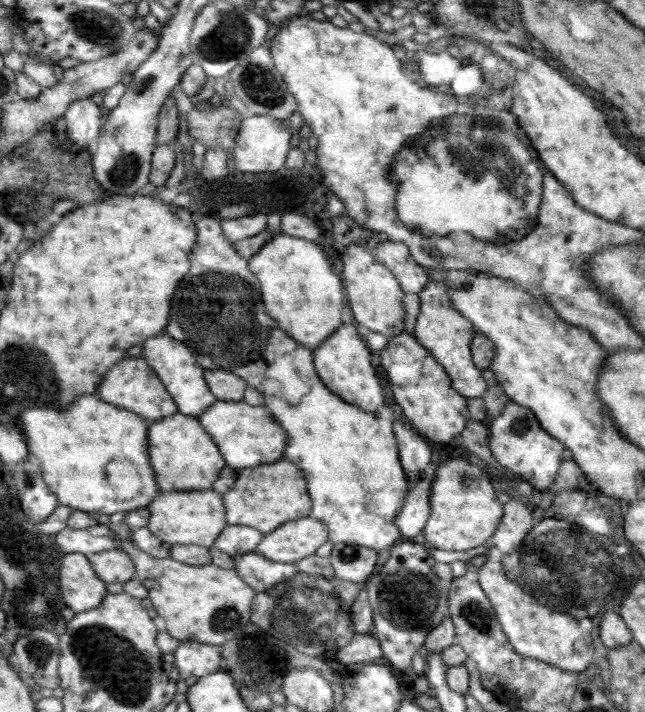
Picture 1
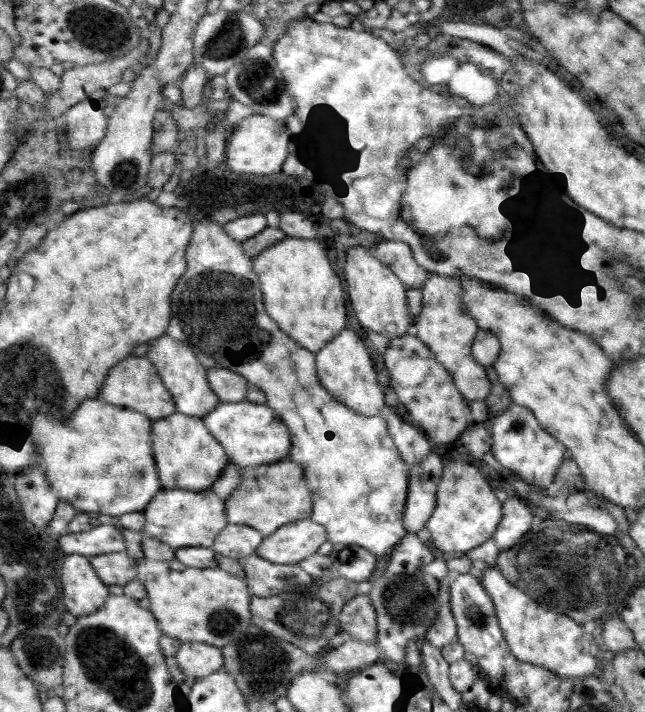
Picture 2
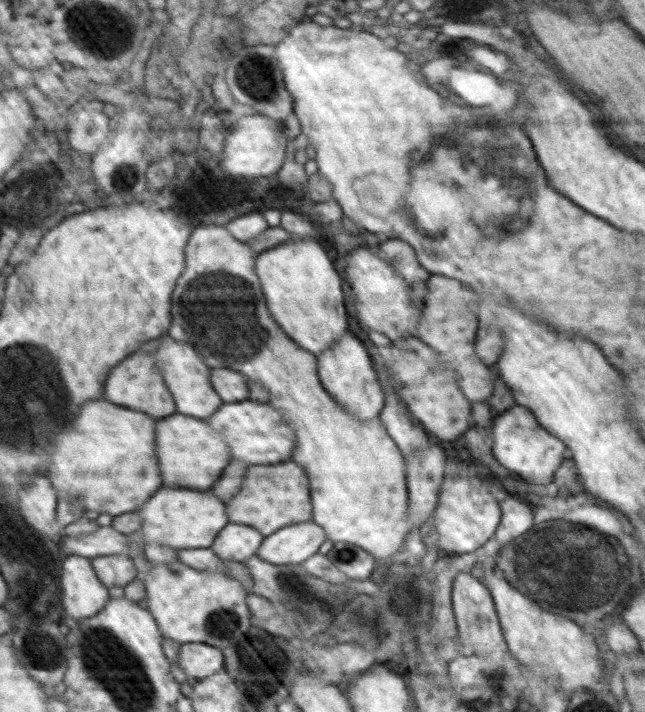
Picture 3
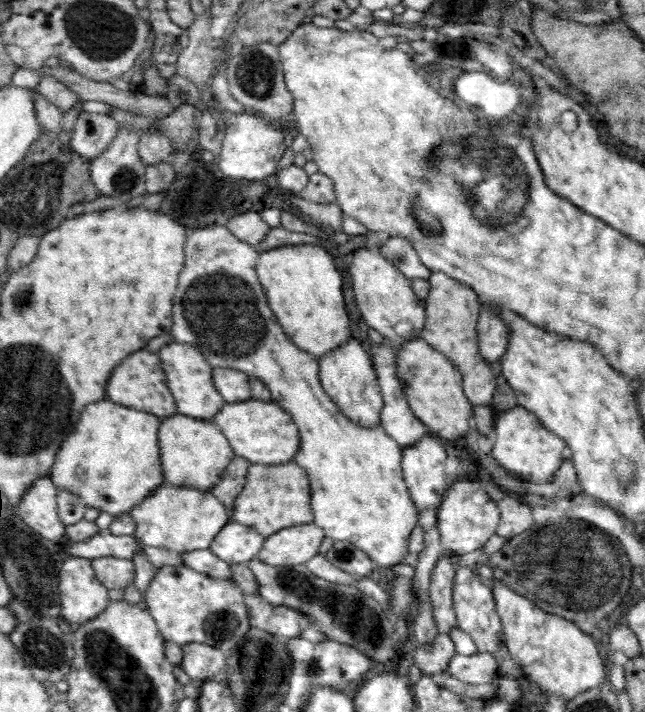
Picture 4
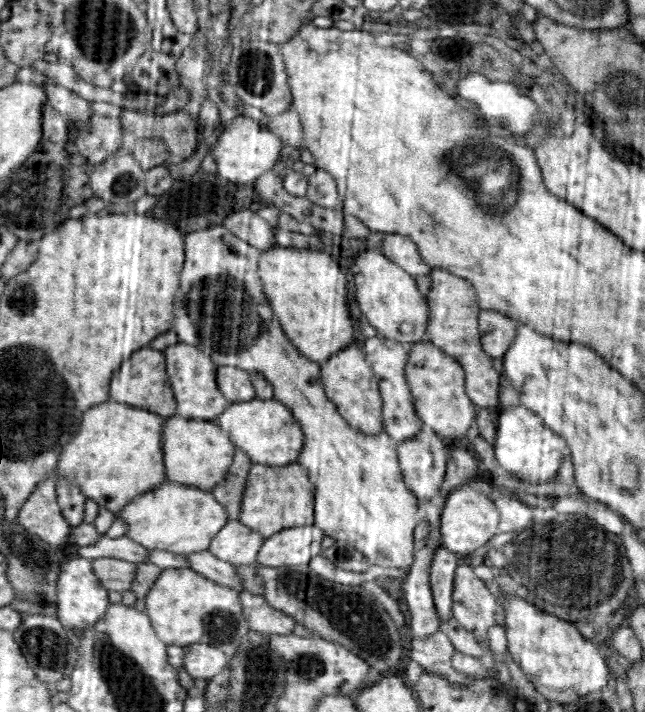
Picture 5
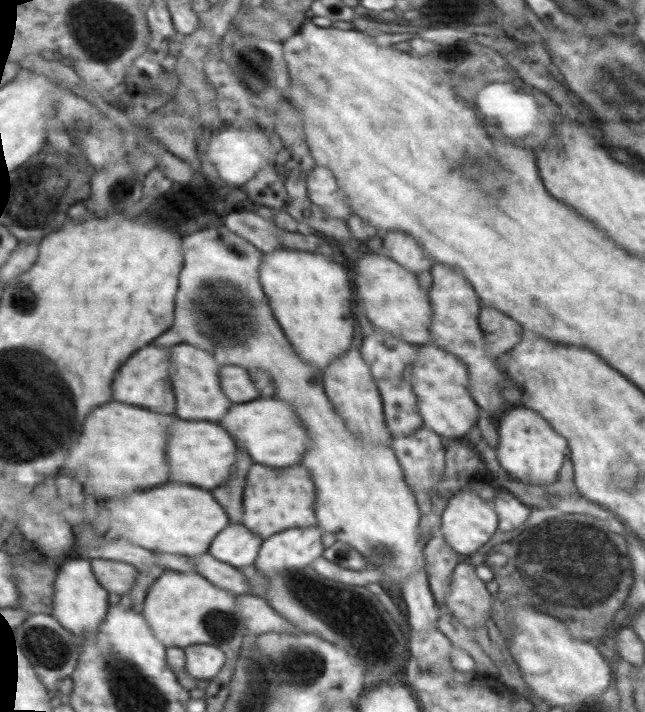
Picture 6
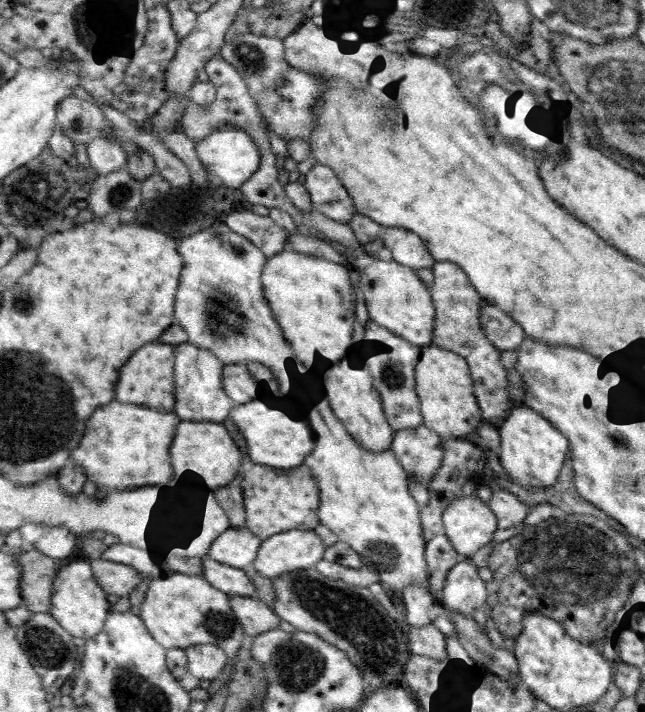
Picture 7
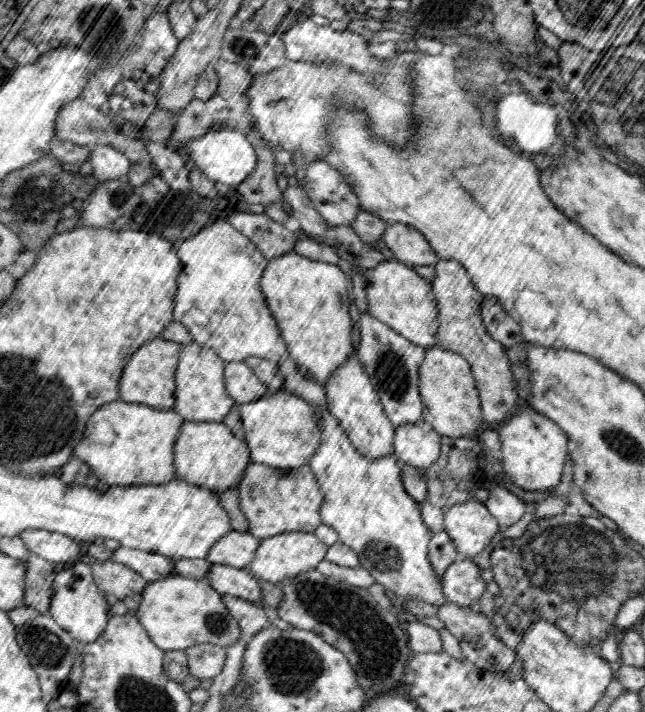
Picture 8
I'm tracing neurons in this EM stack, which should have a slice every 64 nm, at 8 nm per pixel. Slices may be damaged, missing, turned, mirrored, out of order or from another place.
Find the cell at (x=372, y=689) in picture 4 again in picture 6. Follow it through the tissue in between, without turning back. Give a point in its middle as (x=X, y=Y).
(x=348, y=614)

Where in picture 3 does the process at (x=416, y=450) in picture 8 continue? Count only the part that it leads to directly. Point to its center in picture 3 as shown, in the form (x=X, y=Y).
(x=427, y=470)

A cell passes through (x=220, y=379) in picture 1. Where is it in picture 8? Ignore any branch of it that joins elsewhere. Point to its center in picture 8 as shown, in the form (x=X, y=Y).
(x=246, y=387)

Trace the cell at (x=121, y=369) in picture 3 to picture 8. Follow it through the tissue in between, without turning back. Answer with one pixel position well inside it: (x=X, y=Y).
(x=150, y=379)

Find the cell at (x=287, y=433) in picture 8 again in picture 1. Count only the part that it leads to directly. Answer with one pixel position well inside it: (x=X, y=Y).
(x=247, y=434)

